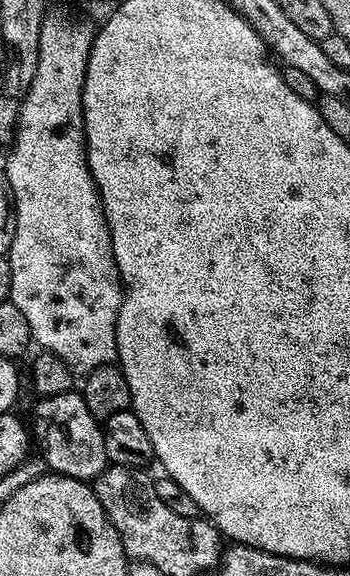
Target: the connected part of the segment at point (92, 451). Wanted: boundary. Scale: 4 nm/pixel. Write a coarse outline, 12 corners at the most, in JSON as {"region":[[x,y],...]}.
{"region":[[83,393],[40,398],[30,422],[49,471],[94,480],[110,463]]}

